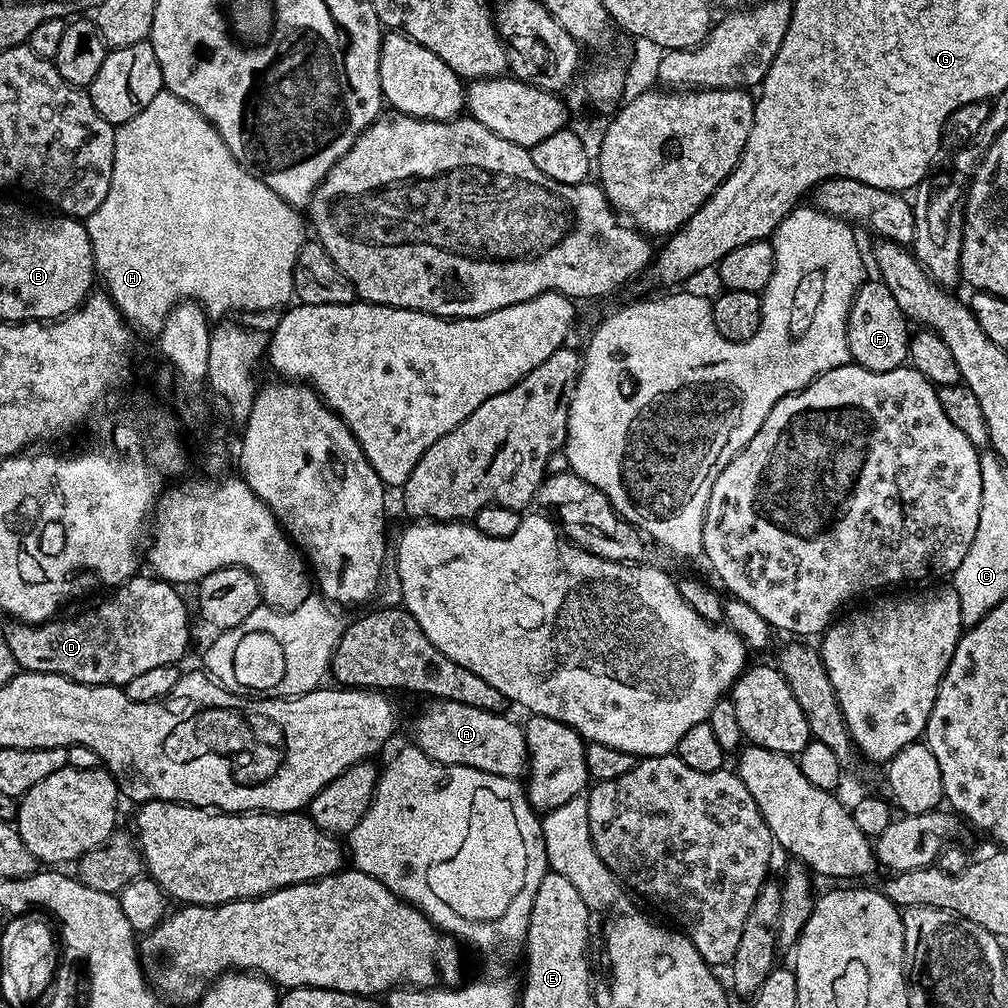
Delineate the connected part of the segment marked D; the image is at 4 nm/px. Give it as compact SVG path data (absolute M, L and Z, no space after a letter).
M137 574L130 577L126 583L119 585L101 604L96 604L93 608L88 608L85 612L80 612L77 616L68 616L65 620L53 618L44 621L42 624L21 624L19 622L8 622L2 632L2 639L10 646L10 654L14 654L17 665L25 672L45 672L46 674L58 674L70 678L79 684L114 684L123 686L130 682L130 678L138 678L138 674L143 674L145 670L154 670L158 666L170 666L171 664L179 665L180 659L188 652L188 639L191 638L192 632L188 629L188 615L190 609L184 604L180 597L179 591L166 580L161 580L155 575Z

